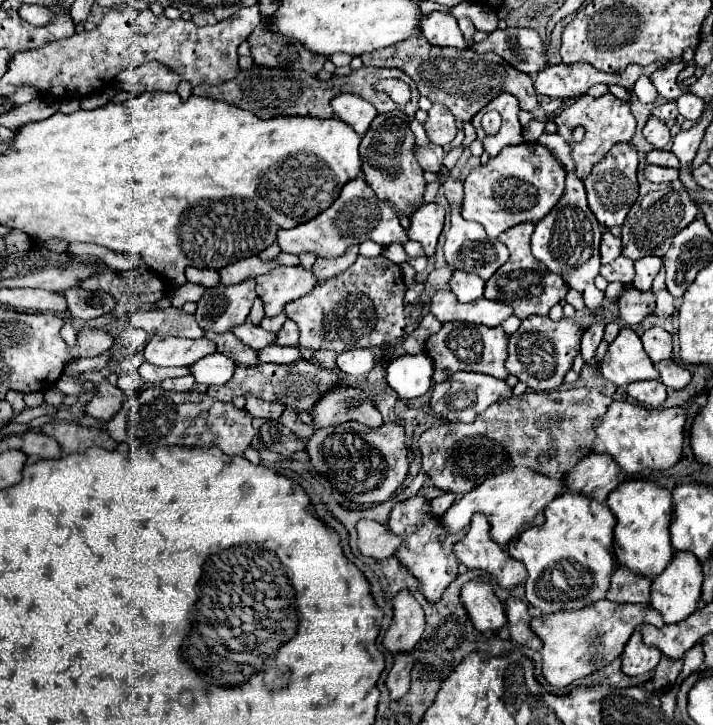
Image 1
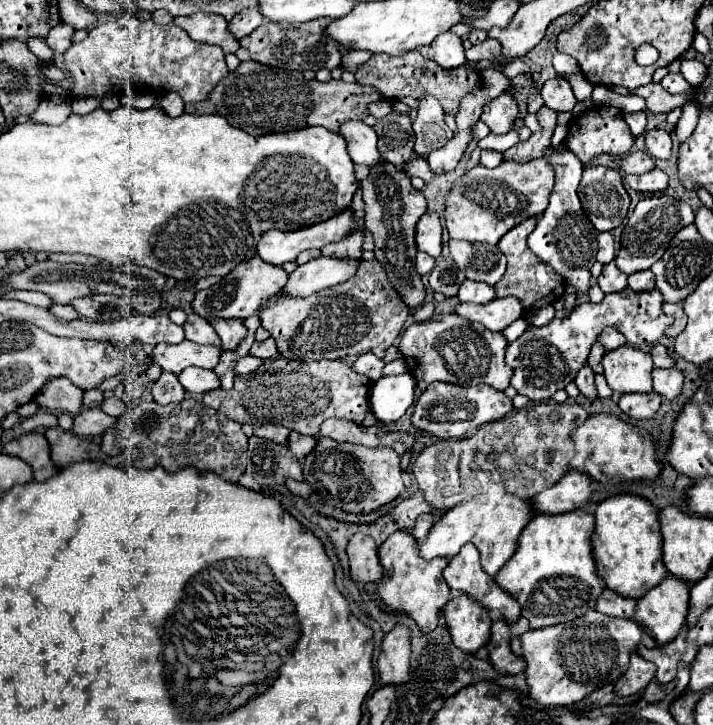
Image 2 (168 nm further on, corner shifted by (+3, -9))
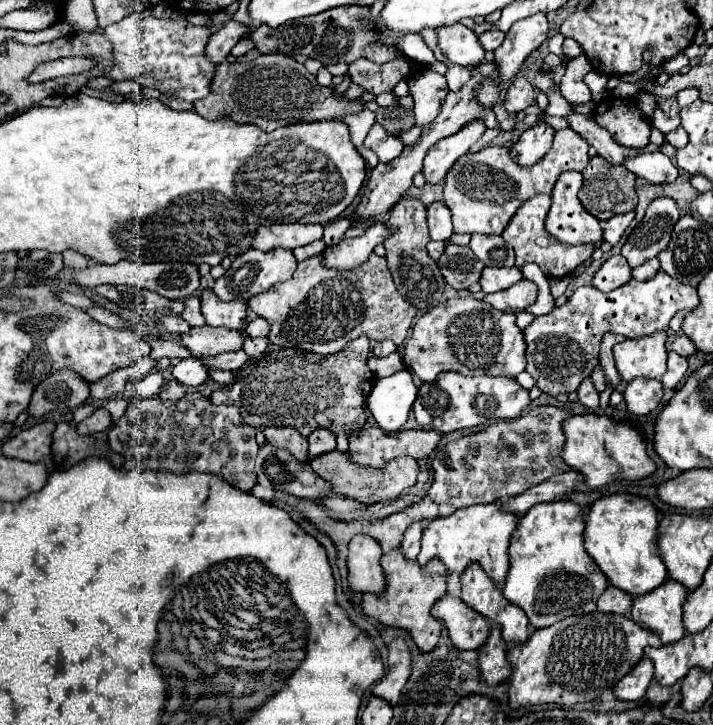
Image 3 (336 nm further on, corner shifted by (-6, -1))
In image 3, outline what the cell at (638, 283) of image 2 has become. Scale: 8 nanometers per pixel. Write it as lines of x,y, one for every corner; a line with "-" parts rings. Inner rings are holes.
653,258
651,262
645,262
639,268
633,268
633,278
635,280
651,280
659,272
659,260

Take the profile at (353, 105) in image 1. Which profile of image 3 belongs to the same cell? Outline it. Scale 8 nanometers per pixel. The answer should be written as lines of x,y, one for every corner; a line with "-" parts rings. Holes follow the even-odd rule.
381,124
371,126
371,130
365,138
365,146
377,154
379,162
391,162
403,150
403,142
399,138
387,134

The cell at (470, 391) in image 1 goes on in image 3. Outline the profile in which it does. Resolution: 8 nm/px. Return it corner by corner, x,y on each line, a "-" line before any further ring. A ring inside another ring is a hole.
447,372
447,374
439,374
435,382
421,384
419,398
415,400
413,406
413,414
421,428
447,434
481,424
491,424
495,420
511,420
515,416
521,416
523,408
529,402
531,402
529,392
523,390
515,378
461,376
455,372

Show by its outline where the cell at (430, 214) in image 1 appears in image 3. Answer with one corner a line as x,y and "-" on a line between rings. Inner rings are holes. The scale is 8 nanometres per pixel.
435,202
427,206
427,224
429,224
429,234
431,240
441,240
447,242
453,234
453,226
451,226
451,212
445,204

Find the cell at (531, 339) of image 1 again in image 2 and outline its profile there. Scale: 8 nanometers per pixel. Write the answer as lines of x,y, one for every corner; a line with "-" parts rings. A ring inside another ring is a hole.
624,288
622,292
606,294
600,304
582,302
576,304
576,308
564,318
554,318
542,328
528,328
506,348
506,364
514,368
512,386
518,390
518,394
524,394
534,402
552,398
554,392
564,390
566,384
576,378
578,370
586,364
592,344
606,326
618,328
632,346
656,344
664,336
664,330
674,322
672,316
662,312
662,304
664,298
658,288
646,292

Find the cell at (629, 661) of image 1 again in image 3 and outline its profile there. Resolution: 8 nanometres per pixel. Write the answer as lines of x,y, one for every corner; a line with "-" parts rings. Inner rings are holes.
641,658
637,662
637,666
617,682
613,692
615,692
615,696
619,700
641,700
645,696
645,692
647,692
647,686
649,686
651,678
653,678
651,660

